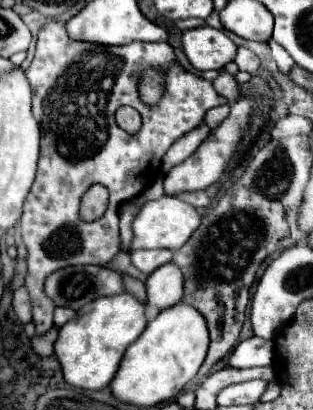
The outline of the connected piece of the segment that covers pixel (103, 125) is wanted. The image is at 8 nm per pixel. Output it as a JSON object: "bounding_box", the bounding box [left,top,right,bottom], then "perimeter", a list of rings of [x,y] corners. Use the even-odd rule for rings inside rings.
{"bounding_box":[22,22,226,332],"perimeter":[[[48,22],[38,33],[36,56],[30,68],[22,70],[30,88],[32,88],[32,112],[38,120],[42,138],[40,138],[40,160],[36,180],[30,188],[30,194],[24,202],[22,214],[22,238],[28,246],[28,274],[26,288],[34,306],[36,332],[52,328],[52,314],[56,304],[44,292],[44,280],[66,266],[78,264],[106,264],[120,250],[120,228],[118,228],[118,208],[122,202],[140,196],[153,179],[153,167],[158,166],[164,152],[174,140],[196,128],[204,120],[206,110],[226,102],[216,94],[212,82],[206,82],[190,72],[186,72],[174,56],[174,50],[168,42],[132,42],[126,46],[88,46],[88,42],[72,42],[64,30],[64,22]],[[146,68],[162,68],[166,74],[166,94],[154,108],[146,106],[138,96],[138,78]],[[122,104],[136,108],[142,118],[138,136],[130,136],[114,122],[114,112]],[[92,184],[104,184],[110,190],[110,206],[100,220],[84,222],[78,214],[80,198]]]}

